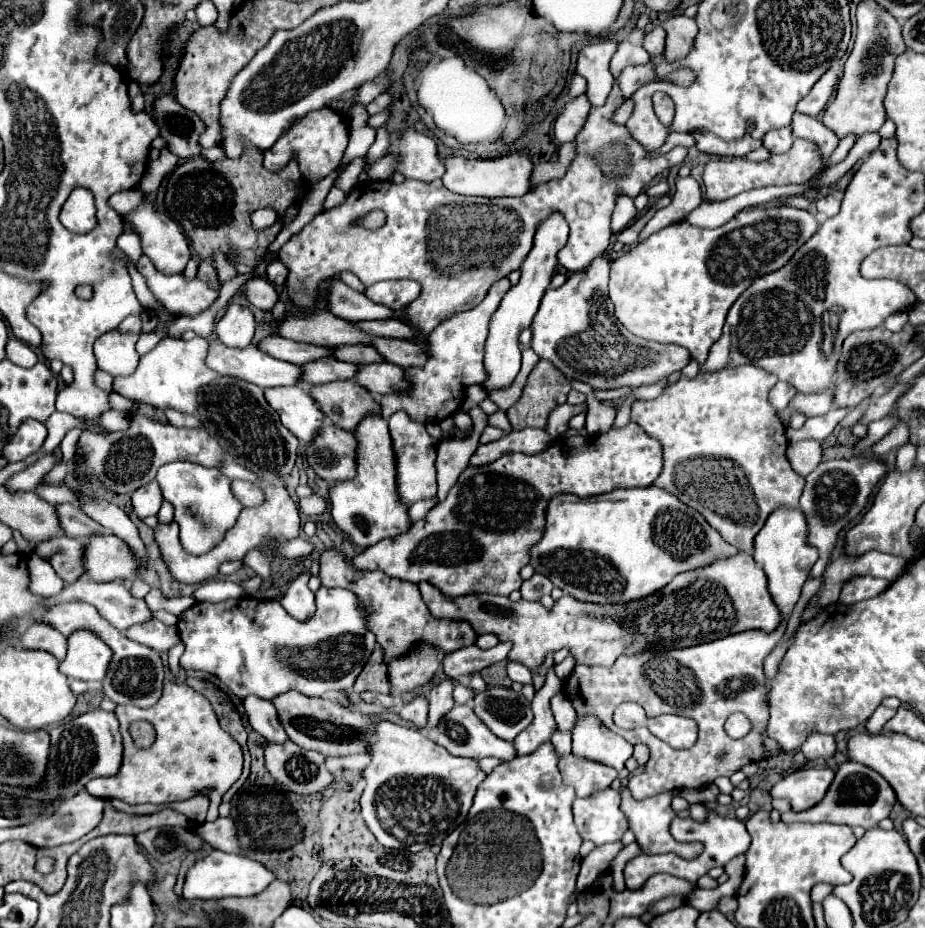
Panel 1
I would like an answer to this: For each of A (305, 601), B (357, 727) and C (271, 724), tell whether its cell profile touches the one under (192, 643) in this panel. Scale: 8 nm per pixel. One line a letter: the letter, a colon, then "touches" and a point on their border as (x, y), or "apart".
A: touches (294, 617)
B: touches (300, 693)
C: touches (257, 696)

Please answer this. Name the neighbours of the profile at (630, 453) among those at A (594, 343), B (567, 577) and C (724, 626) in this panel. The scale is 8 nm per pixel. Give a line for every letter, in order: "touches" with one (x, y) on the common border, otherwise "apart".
A: apart
B: touches (578, 497)
C: touches (461, 595)

